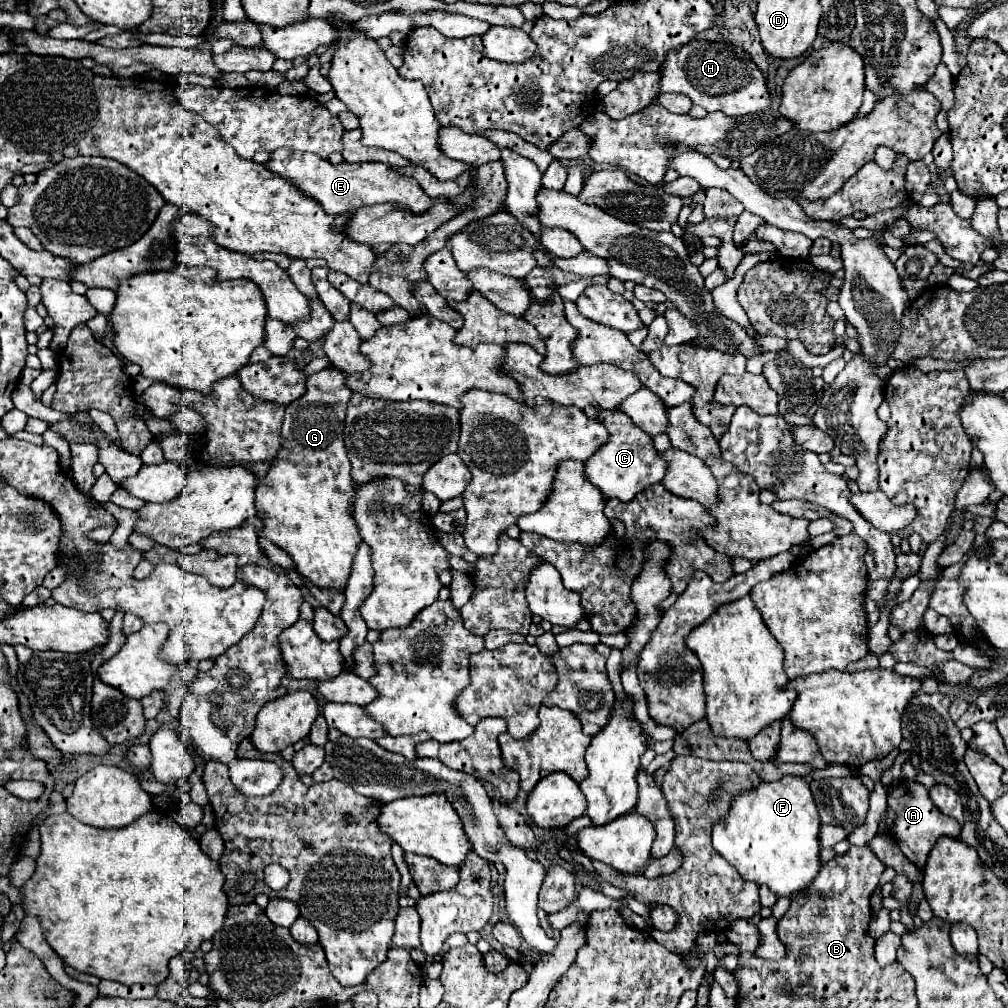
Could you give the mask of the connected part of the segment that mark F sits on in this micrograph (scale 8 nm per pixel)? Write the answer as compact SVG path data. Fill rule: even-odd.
M782 777L738 795L730 815L712 829L714 849L736 867L744 881L768 885L778 897L804 893L818 875L820 863L820 817L808 781Z

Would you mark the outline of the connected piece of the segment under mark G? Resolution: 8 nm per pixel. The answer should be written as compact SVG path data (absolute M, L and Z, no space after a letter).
M326 367L312 373L306 379L306 393L286 407L282 423L282 449L268 475L262 479L256 491L256 507L262 513L264 529L258 531L260 537L276 543L294 561L296 571L310 583L328 591L344 591L346 577L352 569L356 549L362 541L358 527L350 515L350 501L354 495L354 483L350 477L350 461L344 449L344 417L352 391L346 385L346 375L338 367Z

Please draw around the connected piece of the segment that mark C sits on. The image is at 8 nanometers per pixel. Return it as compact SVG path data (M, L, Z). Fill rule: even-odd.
M598 409L598 421L604 423L606 429L610 431L610 441L602 445L584 465L586 465L586 479L592 481L592 485L596 485L604 493L604 497L632 501L646 487L656 485L664 479L668 463L656 451L652 437L648 437L642 429L638 429L626 413Z

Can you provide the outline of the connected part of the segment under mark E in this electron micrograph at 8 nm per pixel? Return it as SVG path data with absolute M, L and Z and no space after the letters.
M276 149L270 153L270 159L266 167L272 173L278 173L282 177L288 177L298 189L314 197L326 213L344 213L344 211L356 211L362 205L376 205L376 203L396 203L400 207L406 207L414 213L422 213L430 209L436 201L446 201L446 199L430 199L412 177L400 175L392 171L384 163L340 163L334 165L328 159L316 157L314 153L300 153L292 149Z

